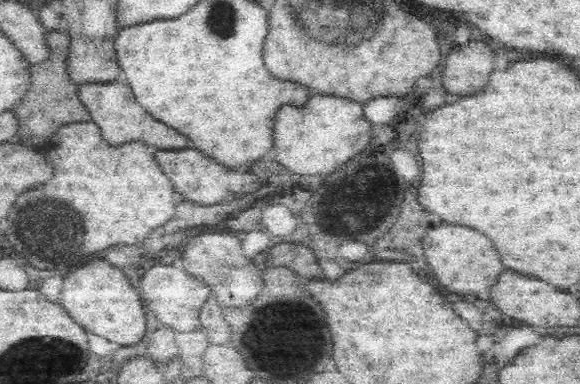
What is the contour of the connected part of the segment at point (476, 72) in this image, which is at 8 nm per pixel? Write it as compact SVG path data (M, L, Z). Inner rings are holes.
M483 42L459 46L445 58L441 84L447 92L469 96L487 84L487 74L493 72L493 52Z

